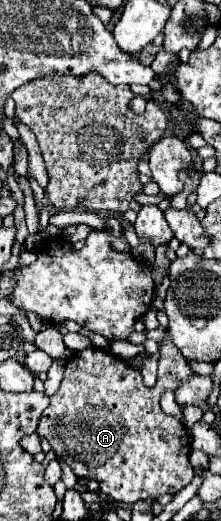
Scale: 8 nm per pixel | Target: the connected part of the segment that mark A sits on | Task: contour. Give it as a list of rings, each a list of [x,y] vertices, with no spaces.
[[[168,331],[164,335],[164,341],[160,341],[158,345],[160,345],[162,377],[158,377],[154,387],[146,387],[142,383],[142,375],[136,373],[136,369],[132,369],[130,365],[124,363],[124,359],[108,351],[90,347],[90,349],[72,353],[70,359],[66,361],[62,385],[54,393],[54,397],[50,397],[50,407],[46,407],[36,429],[36,433],[42,439],[50,441],[58,459],[62,459],[68,467],[72,467],[72,471],[78,477],[98,479],[100,491],[110,501],[116,501],[116,503],[130,505],[140,499],[156,499],[158,495],[164,495],[164,493],[174,495],[176,491],[186,487],[194,477],[194,469],[188,461],[188,453],[190,453],[188,429],[184,427],[182,421],[166,415],[160,409],[160,395],[166,389],[174,391],[182,381],[180,377],[194,375],[194,371],[184,359],[184,355],[180,355],[180,349],[168,337]]]

